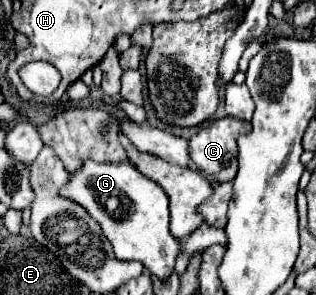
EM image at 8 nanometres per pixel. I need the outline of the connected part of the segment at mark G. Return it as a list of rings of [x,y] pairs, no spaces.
[[[83,161],[83,167],[71,173],[69,183],[59,191],[59,195],[79,203],[99,225],[103,235],[115,249],[115,257],[121,261],[141,261],[153,275],[159,279],[167,279],[175,269],[175,259],[181,251],[179,241],[169,231],[169,199],[165,191],[151,179],[147,179],[141,171],[137,171],[129,161],[123,163],[97,163],[97,161]]]

